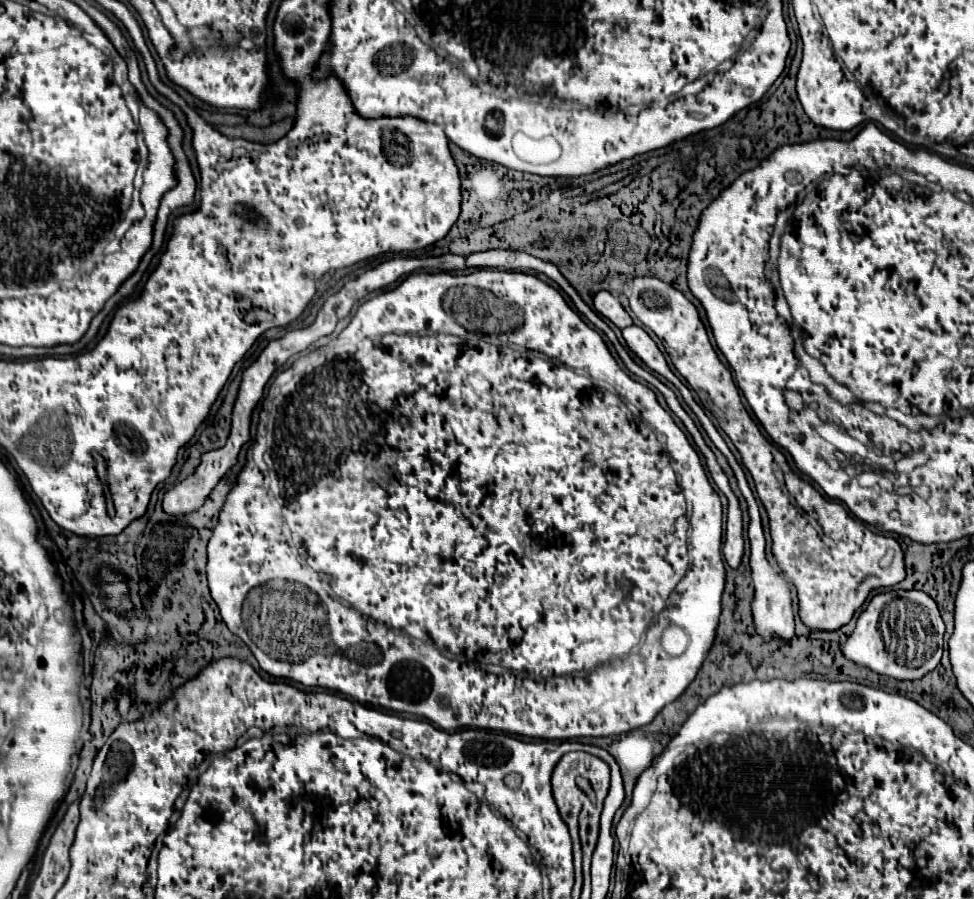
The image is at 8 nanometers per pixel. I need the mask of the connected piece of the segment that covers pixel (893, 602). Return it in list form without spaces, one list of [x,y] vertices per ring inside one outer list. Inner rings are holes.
[[[889,590],[871,598],[869,606],[857,620],[853,634],[841,646],[841,654],[877,674],[895,680],[919,680],[935,670],[941,660],[943,632],[945,624],[931,596],[919,590]],[[879,628],[895,628],[895,634],[891,634],[891,646],[887,646]]]

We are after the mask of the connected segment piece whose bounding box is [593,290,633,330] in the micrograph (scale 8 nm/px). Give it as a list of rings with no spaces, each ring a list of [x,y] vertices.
[[[601,290],[601,292],[595,294],[593,306],[595,306],[595,310],[597,310],[601,316],[605,316],[607,320],[611,320],[611,322],[613,322],[617,328],[621,328],[621,330],[633,324],[631,318],[629,318],[629,314],[627,314],[627,312],[623,310],[623,306],[619,304],[619,300],[617,300],[615,296],[611,296],[607,290]]]

